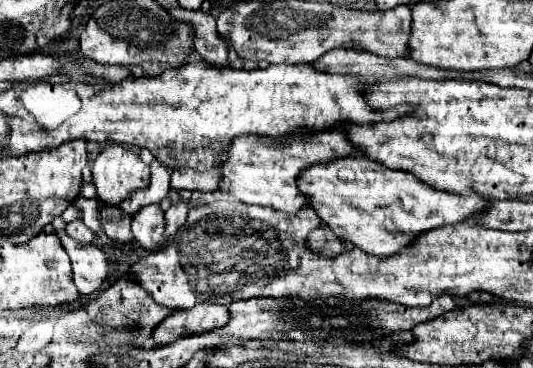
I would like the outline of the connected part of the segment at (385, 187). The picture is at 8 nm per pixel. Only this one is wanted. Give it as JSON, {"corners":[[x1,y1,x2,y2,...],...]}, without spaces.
{"corners":[[357,153,353,157,339,157,329,163,305,167,297,177,297,187,321,221,339,239,381,257,397,253,421,231,465,221,473,213,481,213,487,205,483,197,443,193,431,185,425,185,409,171,387,169,385,165,369,161]]}

